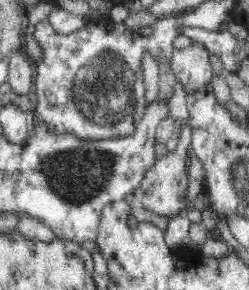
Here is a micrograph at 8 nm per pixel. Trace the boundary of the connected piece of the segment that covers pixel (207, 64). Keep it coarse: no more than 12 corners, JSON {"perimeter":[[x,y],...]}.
{"perimeter":[[199,41],[175,50],[172,72],[186,90],[204,89],[224,64]]}

